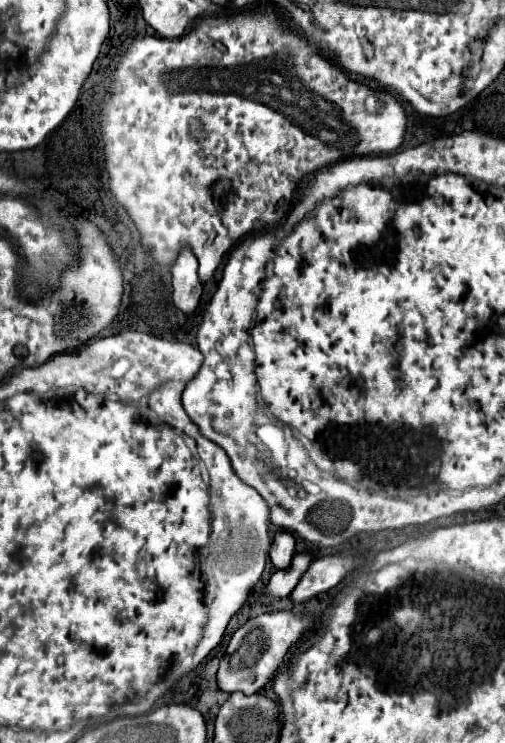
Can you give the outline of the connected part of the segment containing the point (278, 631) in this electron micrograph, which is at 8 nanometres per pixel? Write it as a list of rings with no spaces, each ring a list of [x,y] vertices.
[[[274,610],[264,612],[256,616],[254,620],[248,620],[244,626],[240,626],[228,648],[224,658],[220,660],[218,670],[218,686],[224,692],[244,692],[244,694],[256,694],[260,692],[276,674],[276,670],[282,666],[290,646],[294,646],[302,634],[312,628],[312,616],[302,616],[290,610]]]

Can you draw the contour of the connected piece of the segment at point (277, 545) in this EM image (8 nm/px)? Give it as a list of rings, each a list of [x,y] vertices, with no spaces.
[[[276,532],[270,546],[270,560],[278,570],[288,568],[294,556],[294,536],[290,532]]]

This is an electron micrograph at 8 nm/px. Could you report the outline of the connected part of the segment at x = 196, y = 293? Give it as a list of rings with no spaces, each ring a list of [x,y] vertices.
[[[182,248],[174,266],[172,266],[172,300],[178,310],[184,314],[192,314],[200,302],[202,284],[198,280],[198,260],[190,252],[190,248]]]

